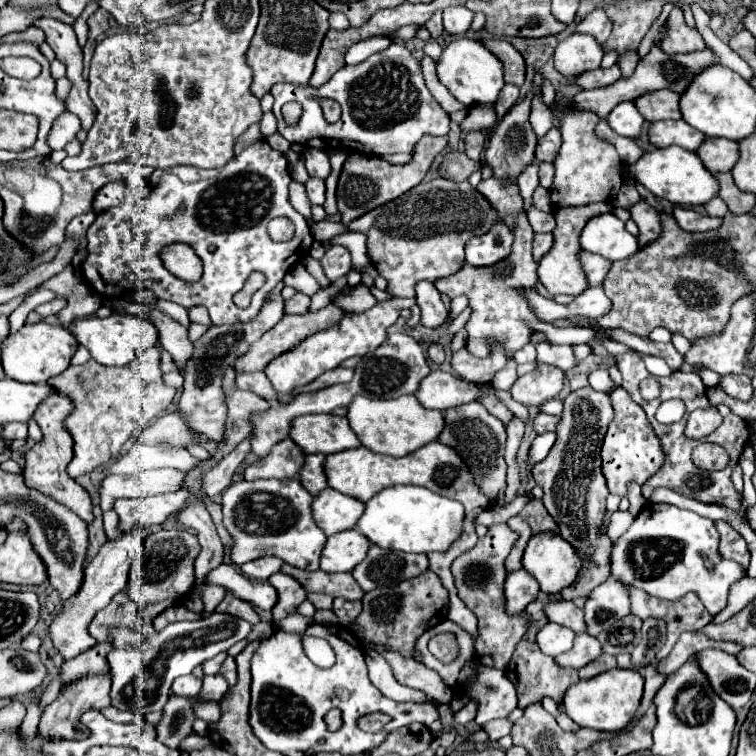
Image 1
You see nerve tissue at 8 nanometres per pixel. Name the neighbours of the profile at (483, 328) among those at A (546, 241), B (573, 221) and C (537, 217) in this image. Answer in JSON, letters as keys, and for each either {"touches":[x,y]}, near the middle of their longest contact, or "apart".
{"A":{"touches":[531,250]},"B":{"touches":[537,273]},"C":{"touches":[529,222]}}

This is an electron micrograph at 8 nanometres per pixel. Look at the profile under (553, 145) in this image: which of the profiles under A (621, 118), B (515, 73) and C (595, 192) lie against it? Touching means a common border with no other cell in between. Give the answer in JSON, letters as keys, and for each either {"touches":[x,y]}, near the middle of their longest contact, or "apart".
{"A":"apart","B":"apart","C":{"touches":[560,146]}}

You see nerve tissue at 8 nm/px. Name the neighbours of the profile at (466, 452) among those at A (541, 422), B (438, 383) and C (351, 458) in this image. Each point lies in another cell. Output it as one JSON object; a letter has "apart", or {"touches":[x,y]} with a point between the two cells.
{"A":"apart","B":{"touches":[460,405]},"C":{"touches":[467,468]}}

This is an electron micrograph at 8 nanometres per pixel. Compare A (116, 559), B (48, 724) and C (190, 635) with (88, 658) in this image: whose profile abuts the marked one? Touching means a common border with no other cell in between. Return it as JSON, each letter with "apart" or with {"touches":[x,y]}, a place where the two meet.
{"A":{"touches":[80,653]},"B":{"touches":[85,675]},"C":{"touches":[108,654]}}

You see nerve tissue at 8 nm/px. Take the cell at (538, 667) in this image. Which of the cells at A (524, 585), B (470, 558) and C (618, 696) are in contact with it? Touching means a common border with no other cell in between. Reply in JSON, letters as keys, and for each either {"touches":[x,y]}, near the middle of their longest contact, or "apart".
{"A":"apart","B":{"touches":[512,654]},"C":{"touches":[567,689]}}

